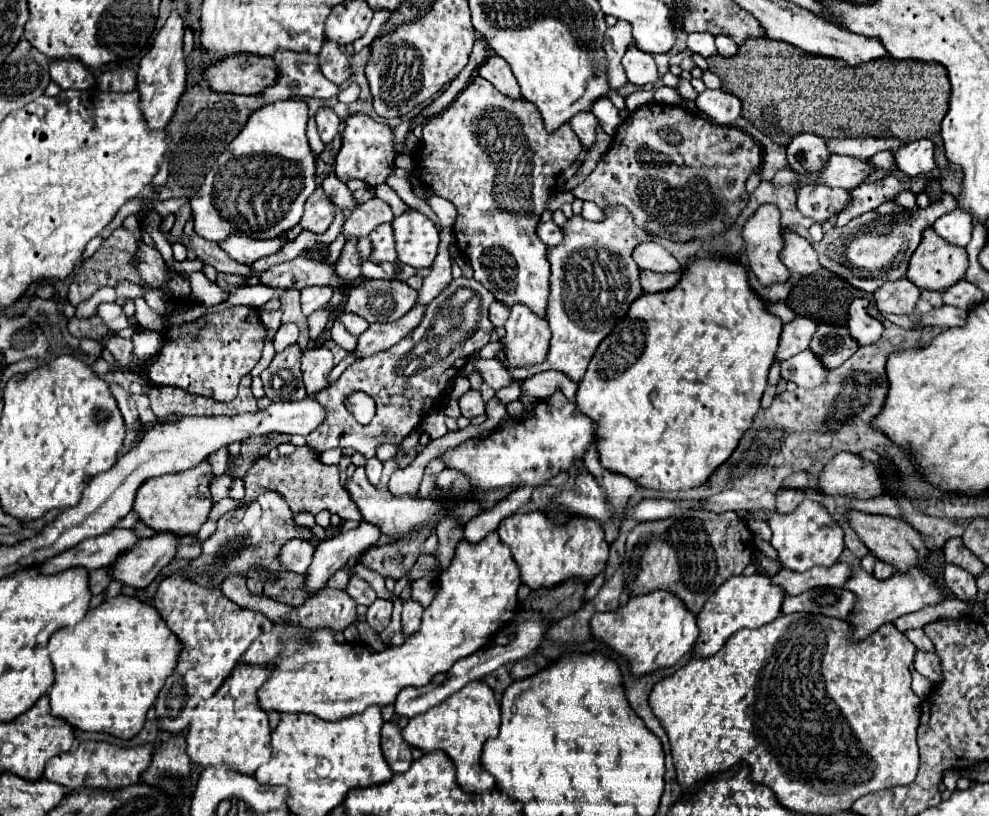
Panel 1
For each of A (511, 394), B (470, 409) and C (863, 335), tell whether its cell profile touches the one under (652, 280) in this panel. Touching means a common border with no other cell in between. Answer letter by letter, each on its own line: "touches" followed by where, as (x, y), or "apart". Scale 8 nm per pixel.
A: apart
B: apart
C: apart

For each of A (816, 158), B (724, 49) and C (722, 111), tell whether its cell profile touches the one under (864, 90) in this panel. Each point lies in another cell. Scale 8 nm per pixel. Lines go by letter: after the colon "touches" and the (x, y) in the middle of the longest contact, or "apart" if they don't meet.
A: touches (805, 132)
B: touches (728, 56)
C: touches (735, 96)

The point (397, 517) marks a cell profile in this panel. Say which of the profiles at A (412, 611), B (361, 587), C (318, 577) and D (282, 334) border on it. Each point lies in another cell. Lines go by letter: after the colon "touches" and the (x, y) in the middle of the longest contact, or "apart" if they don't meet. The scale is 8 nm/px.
A: apart
B: apart
C: touches (374, 524)
D: apart

